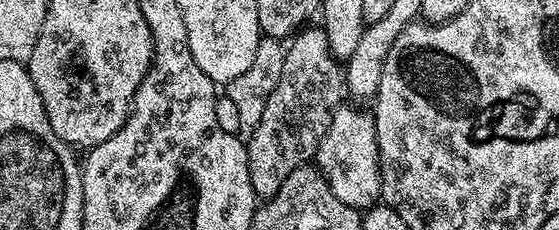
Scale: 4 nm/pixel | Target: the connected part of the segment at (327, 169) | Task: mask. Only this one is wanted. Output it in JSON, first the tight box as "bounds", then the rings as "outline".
{"bounds":[316,105,382,211],"outline":[[[343,105],[332,117],[332,125],[328,125],[328,133],[318,146],[316,166],[322,172],[332,193],[340,197],[340,201],[361,211],[370,210],[381,200],[382,178],[380,177],[380,161],[378,160],[378,138],[374,128],[374,116],[366,115],[357,106]]]}

